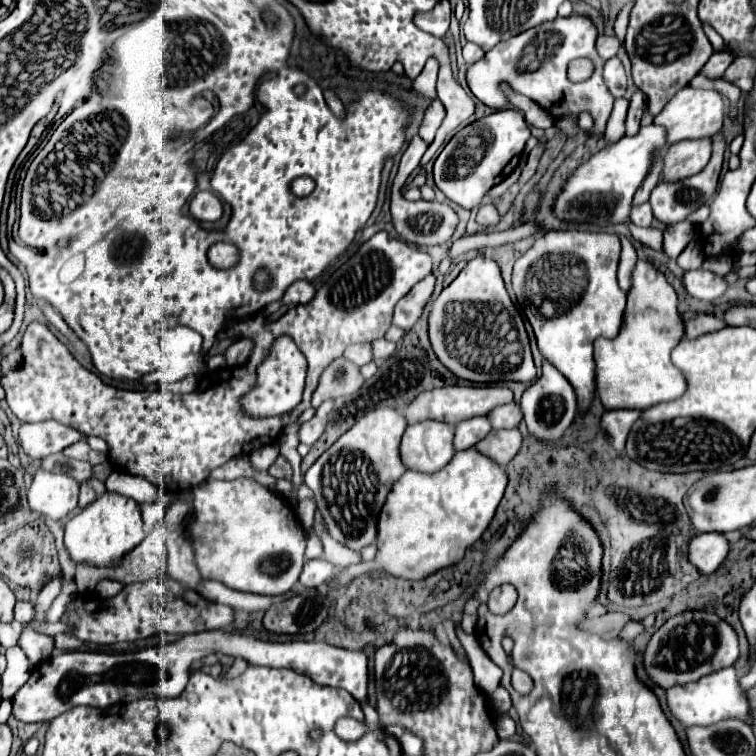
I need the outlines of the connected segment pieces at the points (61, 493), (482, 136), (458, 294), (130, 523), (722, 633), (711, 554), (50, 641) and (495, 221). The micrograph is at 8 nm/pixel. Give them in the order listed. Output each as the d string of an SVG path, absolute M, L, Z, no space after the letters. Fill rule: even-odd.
M39 469L27 491L29 507L39 511L45 519L61 521L77 507L79 483L61 473L49 473Z
M515 109L495 111L465 129L461 129L441 151L435 161L433 175L435 185L445 193L447 199L461 205L463 209L473 209L481 205L485 193L501 183L505 177L499 177L503 169L517 157L521 157L527 139L531 137L529 127L523 115Z
M483 255L471 259L457 279L433 301L427 323L431 349L459 379L473 383L535 381L537 369L531 357L529 335L521 313L505 289L501 267L495 259Z
M105 491L93 503L89 503L81 513L77 513L65 525L65 547L75 563L89 561L91 565L115 565L127 551L139 545L145 537L141 507L135 499L129 499L121 493Z
M683 611L671 617L649 641L645 649L645 671L661 687L669 689L697 681L713 671L729 667L739 657L735 629L709 611Z
M701 533L689 545L691 563L701 569L703 575L713 573L729 555L731 545L723 533Z
M25 629L23 635L19 637L19 647L25 651L31 665L37 665L37 663L41 663L53 655L55 639L49 635L39 635L31 629Z
M487 203L487 205L483 205L483 207L479 209L479 213L477 213L475 219L477 219L477 223L483 225L483 227L495 227L495 225L499 225L501 215L499 215L499 211L497 211L491 203Z

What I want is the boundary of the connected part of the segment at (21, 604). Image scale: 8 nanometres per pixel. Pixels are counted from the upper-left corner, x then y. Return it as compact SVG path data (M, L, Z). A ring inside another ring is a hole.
M29 599L29 601L17 601L17 605L15 605L15 619L17 621L23 621L23 623L33 621L31 613L35 613L35 601L33 599Z

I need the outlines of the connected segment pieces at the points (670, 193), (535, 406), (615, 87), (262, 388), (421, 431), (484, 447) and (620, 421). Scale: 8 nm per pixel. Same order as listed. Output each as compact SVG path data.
M717 133L717 135L713 135L711 161L707 163L707 167L701 173L687 177L687 179L681 179L681 181L675 181L675 183L659 181L659 185L651 191L651 199L649 199L655 219L659 219L665 225L679 223L679 221L685 221L687 215L691 215L701 205L707 205L713 199L713 193L717 189L717 181L719 181L719 173L721 173L721 165L723 165L723 151L725 151L725 141L723 141L723 135Z
M543 363L541 377L535 383L531 383L521 397L521 409L523 409L529 433L537 441L555 445L565 435L565 431L569 429L569 425L575 419L577 399L575 399L575 393L573 393L573 387L569 385L569 381L551 363Z
M617 57L609 59L605 63L605 69L603 69L603 79L605 79L605 85L607 89L611 91L611 95L617 99L617 97L623 97L625 95L625 85L627 85L627 77L625 77L625 69L621 65L621 61Z
M281 337L273 347L269 357L257 369L257 385L247 397L243 397L243 411L251 417L269 417L269 415L283 415L289 413L299 401L303 393L307 361L291 337Z
M435 419L409 425L401 441L401 457L407 469L423 473L443 469L455 455L453 433L451 425Z
M517 427L493 429L483 441L479 441L479 445L475 445L475 449L479 449L483 455L507 467L507 463L519 453L521 443L523 443L523 437Z
M615 409L615 411L605 411L601 425L609 437L609 443L617 449L623 451L625 449L625 441L627 435L633 427L633 423L641 417L641 411L637 409Z

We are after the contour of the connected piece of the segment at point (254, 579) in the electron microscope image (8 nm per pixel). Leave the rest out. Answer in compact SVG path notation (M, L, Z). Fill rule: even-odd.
M239 477L233 481L207 479L203 485L193 489L193 497L195 515L191 519L189 533L195 545L197 567L205 579L215 579L231 589L257 595L283 595L295 587L305 563L305 531L295 513L277 493L255 479Z

